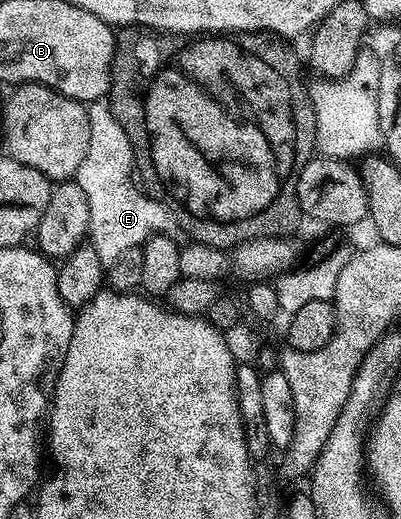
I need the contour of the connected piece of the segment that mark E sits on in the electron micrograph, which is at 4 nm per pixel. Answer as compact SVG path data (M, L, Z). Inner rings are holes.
M102 99L100 101L88 102L87 108L89 110L89 126L91 127L91 143L87 143L87 155L83 155L83 163L77 168L76 182L79 187L83 187L83 195L87 195L87 207L89 208L89 236L87 238L88 244L95 251L95 255L99 255L99 259L102 263L108 263L119 259L119 254L123 251L131 251L131 247L136 245L144 245L150 237L160 234L162 231L164 236L171 237L174 239L181 239L186 236L185 229L177 224L177 218L173 216L173 212L163 204L161 201L156 201L151 196L146 195L144 192L137 193L137 189L133 186L133 177L135 181L135 162L133 159L133 148L131 143L127 139L127 131L123 131L123 127L119 123L119 119L115 119L113 114L113 108L109 106L108 100Z

